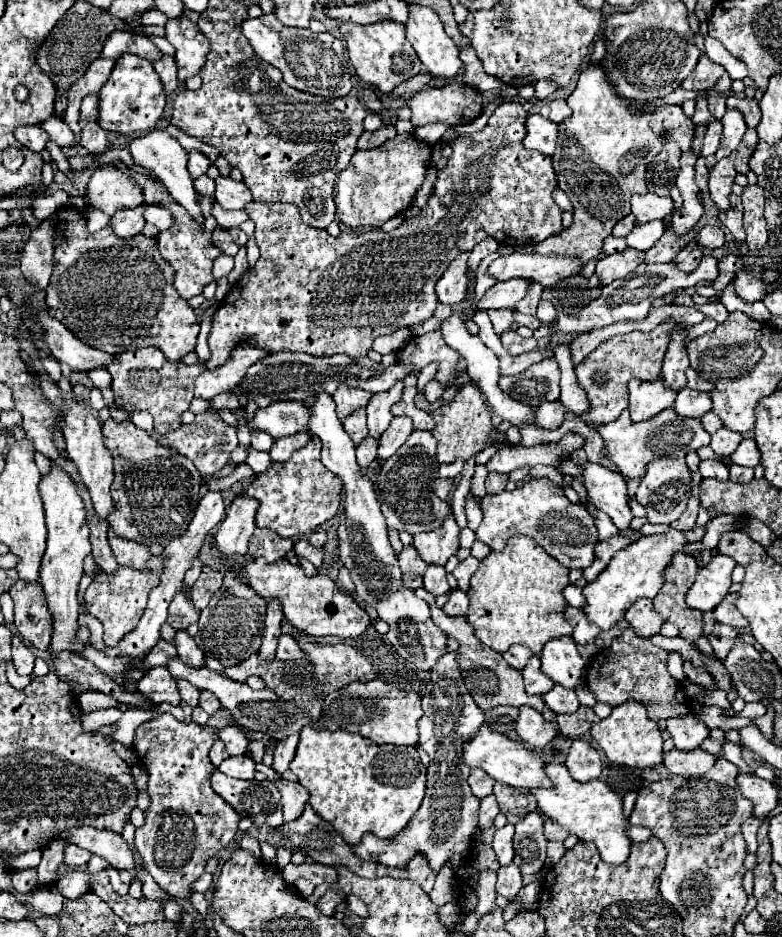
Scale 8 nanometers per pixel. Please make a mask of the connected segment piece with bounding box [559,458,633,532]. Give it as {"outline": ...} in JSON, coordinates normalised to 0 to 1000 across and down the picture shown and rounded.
{"outline":[[[723,489],[715,502],[720,506],[730,506],[733,510],[743,508],[753,527],[753,538],[771,544],[794,568],[807,564],[809,549],[804,542],[799,510],[794,506],[758,493],[751,493],[746,499],[740,499],[730,493],[730,489]]]}

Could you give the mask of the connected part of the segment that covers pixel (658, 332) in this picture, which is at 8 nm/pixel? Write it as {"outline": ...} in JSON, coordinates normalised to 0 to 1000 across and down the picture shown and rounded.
{"outline":[[[861,342],[845,344],[838,352],[832,354],[804,354],[797,359],[784,359],[769,369],[763,369],[743,391],[735,393],[740,410],[748,414],[751,425],[753,425],[753,440],[743,442],[746,450],[766,450],[776,453],[792,446],[792,442],[802,435],[804,431],[804,416],[802,408],[807,403],[817,406],[840,406],[845,399],[845,388],[853,376],[858,350],[863,350]]]}

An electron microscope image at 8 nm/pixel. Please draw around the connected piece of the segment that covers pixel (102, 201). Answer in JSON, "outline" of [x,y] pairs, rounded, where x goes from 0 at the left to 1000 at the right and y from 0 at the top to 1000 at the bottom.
{"outline":[[[129,175],[111,199],[111,209],[119,222],[145,231],[157,222],[175,222],[183,218],[180,199],[147,175]]]}

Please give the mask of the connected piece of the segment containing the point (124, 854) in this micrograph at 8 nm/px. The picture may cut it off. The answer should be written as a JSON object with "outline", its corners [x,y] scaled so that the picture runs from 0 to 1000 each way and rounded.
{"outline":[[[104,882],[104,884],[81,886],[81,888],[75,888],[73,894],[83,896],[88,901],[98,901],[101,905],[114,907],[116,911],[124,911],[124,914],[134,916],[150,928],[165,928],[170,933],[170,937],[175,937],[173,924],[170,924],[170,914],[168,914],[162,899],[157,896],[157,892],[150,892],[147,888],[139,888],[139,886]]]}

